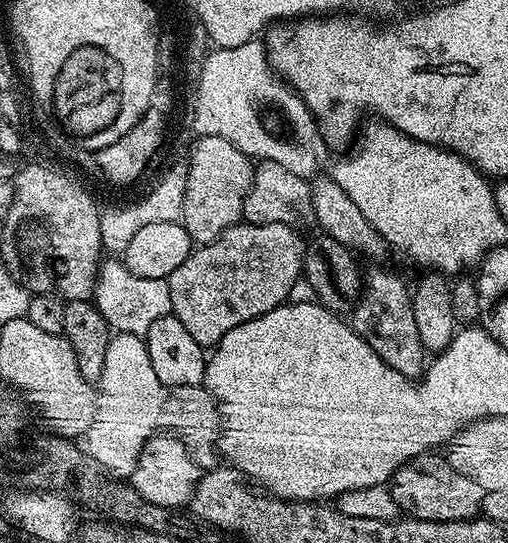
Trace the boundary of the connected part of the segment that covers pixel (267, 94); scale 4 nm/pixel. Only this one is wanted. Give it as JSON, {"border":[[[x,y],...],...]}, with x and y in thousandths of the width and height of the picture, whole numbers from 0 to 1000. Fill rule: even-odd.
{"border":[[[498,70],[480,83],[421,87],[398,114],[378,192],[384,197],[384,215],[394,230],[402,230],[400,249],[441,252],[482,285],[508,297],[533,293],[585,322],[618,326],[628,320],[626,291],[638,280],[638,262],[618,210],[602,199],[602,188],[589,179],[585,168],[565,157],[555,140],[533,123],[531,107],[524,103],[522,77]],[[508,190],[533,190],[563,210],[563,219],[579,239],[579,263],[545,256],[524,236],[524,227],[508,206]]]}

